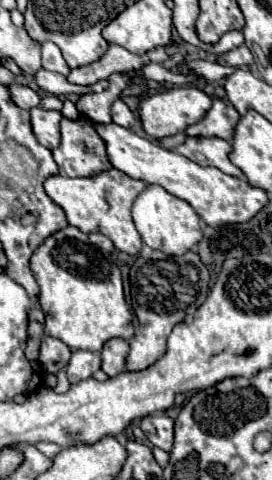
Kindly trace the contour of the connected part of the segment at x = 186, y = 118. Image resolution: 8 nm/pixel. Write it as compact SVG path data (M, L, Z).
M168 89L162 93L142 97L138 103L142 131L156 141L164 139L168 135L182 133L188 125L200 121L204 117L204 113L210 109L210 105L212 105L212 99L200 89Z

